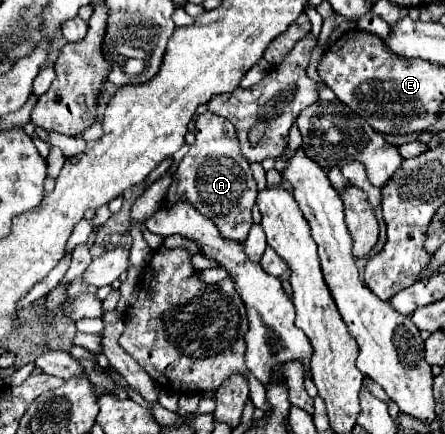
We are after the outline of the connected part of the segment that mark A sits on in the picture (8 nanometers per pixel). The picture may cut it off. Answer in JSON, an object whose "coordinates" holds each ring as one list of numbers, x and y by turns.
{"coordinates":[[204,112,196,120,194,134,196,134,196,142,178,164,174,182,170,184,164,204,170,206,172,202,186,198,190,204,196,206,200,214,204,214,218,226,224,238,242,244,248,238,252,226,250,212,252,206,256,204,258,192,256,192,256,182,252,178,250,164,240,154,236,128,226,118,216,116,212,112]]}

